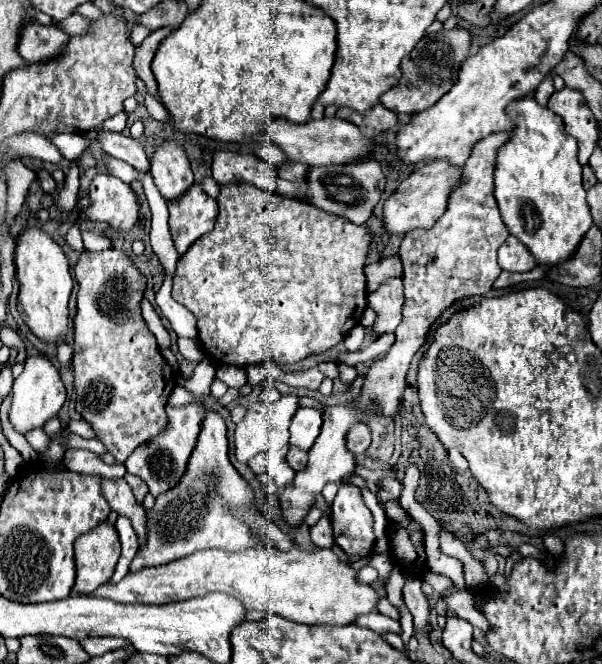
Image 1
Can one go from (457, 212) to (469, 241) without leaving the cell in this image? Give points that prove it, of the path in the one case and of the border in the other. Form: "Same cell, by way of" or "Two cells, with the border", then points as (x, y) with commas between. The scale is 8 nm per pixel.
Same cell, by way of (468, 240)

